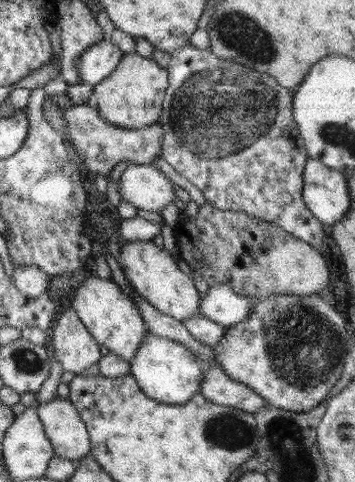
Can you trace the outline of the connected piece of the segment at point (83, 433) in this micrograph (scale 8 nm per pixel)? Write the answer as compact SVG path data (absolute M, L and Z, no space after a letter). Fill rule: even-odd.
M55 399L36 412L56 455L75 461L90 455L90 433L70 400Z

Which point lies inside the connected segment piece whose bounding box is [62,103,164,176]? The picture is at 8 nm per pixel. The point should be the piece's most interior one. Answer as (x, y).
(101, 145)

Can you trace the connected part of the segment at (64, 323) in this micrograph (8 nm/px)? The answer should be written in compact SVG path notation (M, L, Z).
M66 310L55 320L47 345L52 358L61 363L64 371L80 373L102 358L100 345L78 318L77 312Z

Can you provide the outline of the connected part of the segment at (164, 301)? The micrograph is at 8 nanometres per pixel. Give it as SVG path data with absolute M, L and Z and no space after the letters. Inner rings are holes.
M152 240L122 242L116 260L130 286L158 311L179 320L180 323L192 316L200 315L202 296L196 289L195 282L178 268L178 259L166 249L154 245Z

